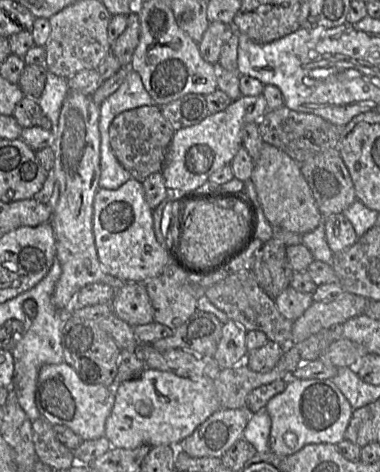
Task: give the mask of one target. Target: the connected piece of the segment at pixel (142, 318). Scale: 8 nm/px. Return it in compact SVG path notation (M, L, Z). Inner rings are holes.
M126 282L111 300L113 313L130 326L154 322L154 309L144 283Z

